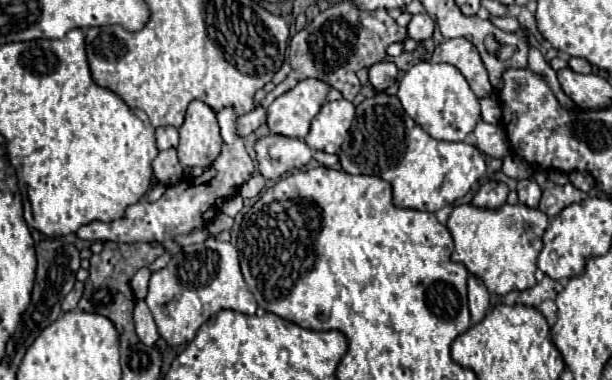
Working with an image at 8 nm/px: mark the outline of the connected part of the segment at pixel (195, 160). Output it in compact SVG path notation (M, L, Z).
M193 100L187 108L185 122L179 128L181 142L177 154L183 166L211 166L221 152L223 138L215 112L201 100Z

